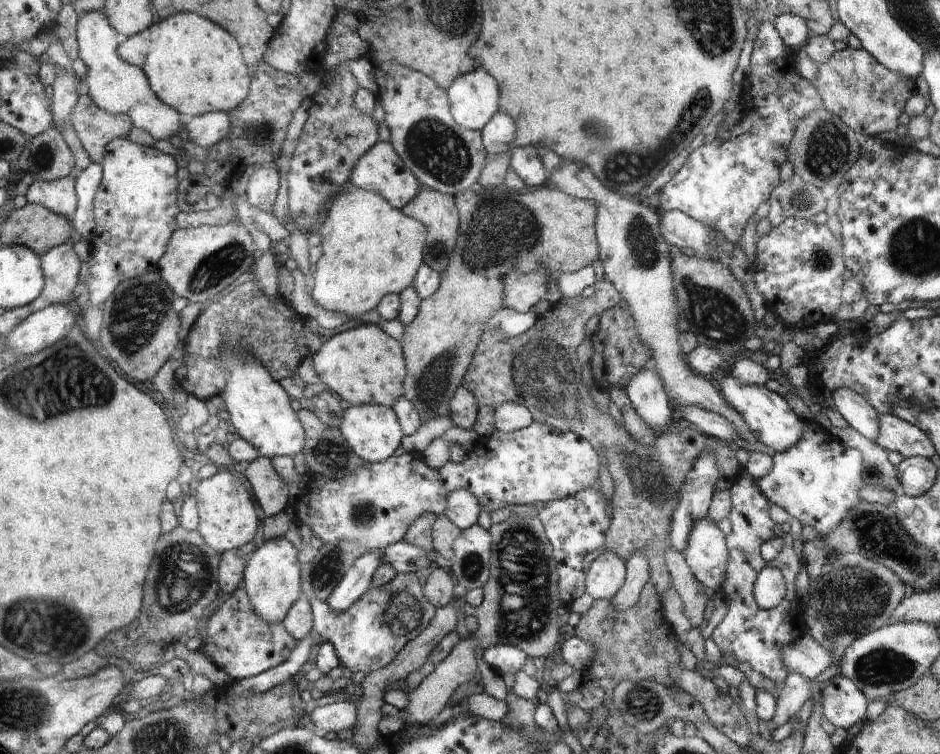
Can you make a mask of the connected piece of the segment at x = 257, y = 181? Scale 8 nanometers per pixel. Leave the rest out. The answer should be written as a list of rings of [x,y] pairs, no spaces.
[[[275,163],[262,165],[250,177],[246,186],[246,203],[258,208],[260,212],[274,215],[274,200],[280,186],[280,174]]]

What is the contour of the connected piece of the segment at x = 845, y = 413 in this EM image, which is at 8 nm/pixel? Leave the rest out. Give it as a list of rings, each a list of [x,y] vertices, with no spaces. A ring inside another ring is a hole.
[[[848,387],[836,388],[833,392],[834,404],[849,426],[858,430],[866,438],[876,443],[879,437],[879,413],[863,397]]]

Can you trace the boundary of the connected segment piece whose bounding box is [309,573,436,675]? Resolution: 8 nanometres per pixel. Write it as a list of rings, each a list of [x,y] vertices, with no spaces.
[[[396,573],[387,584],[371,588],[359,601],[354,602],[346,612],[336,612],[331,605],[320,598],[309,601],[313,614],[313,630],[326,642],[330,642],[348,670],[375,673],[391,664],[400,652],[419,632],[424,630],[435,613],[435,605],[426,600],[416,573]]]

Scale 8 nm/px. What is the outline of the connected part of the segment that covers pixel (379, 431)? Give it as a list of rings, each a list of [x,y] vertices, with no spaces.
[[[358,405],[351,406],[344,411],[342,424],[339,431],[346,438],[352,450],[362,458],[363,461],[379,463],[386,461],[394,454],[394,450],[400,446],[402,432],[400,422],[392,407],[380,405]]]

